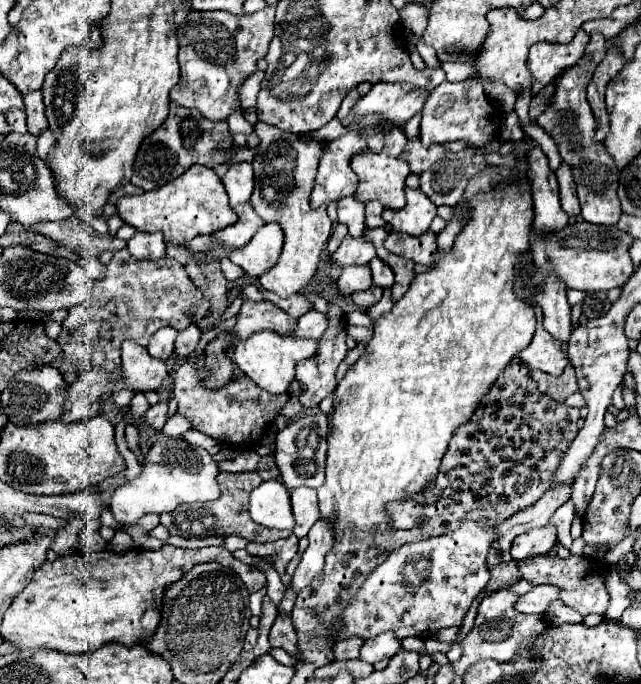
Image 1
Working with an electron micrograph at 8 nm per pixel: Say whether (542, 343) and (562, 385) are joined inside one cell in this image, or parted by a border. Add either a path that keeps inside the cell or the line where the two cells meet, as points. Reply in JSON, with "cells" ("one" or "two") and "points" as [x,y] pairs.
{"cells":"two","points":[[530,371],[543,371],[547,374],[550,374],[551,376],[557,377],[563,373],[563,370],[569,364]]}

